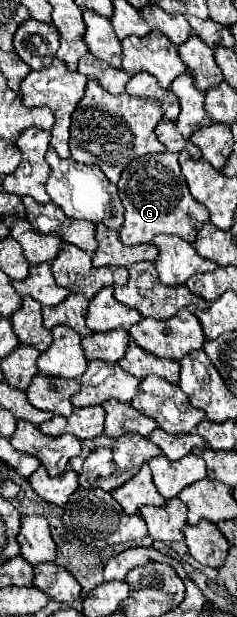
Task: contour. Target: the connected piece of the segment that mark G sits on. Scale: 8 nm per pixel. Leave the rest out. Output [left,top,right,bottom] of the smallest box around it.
[118,152,210,246]

